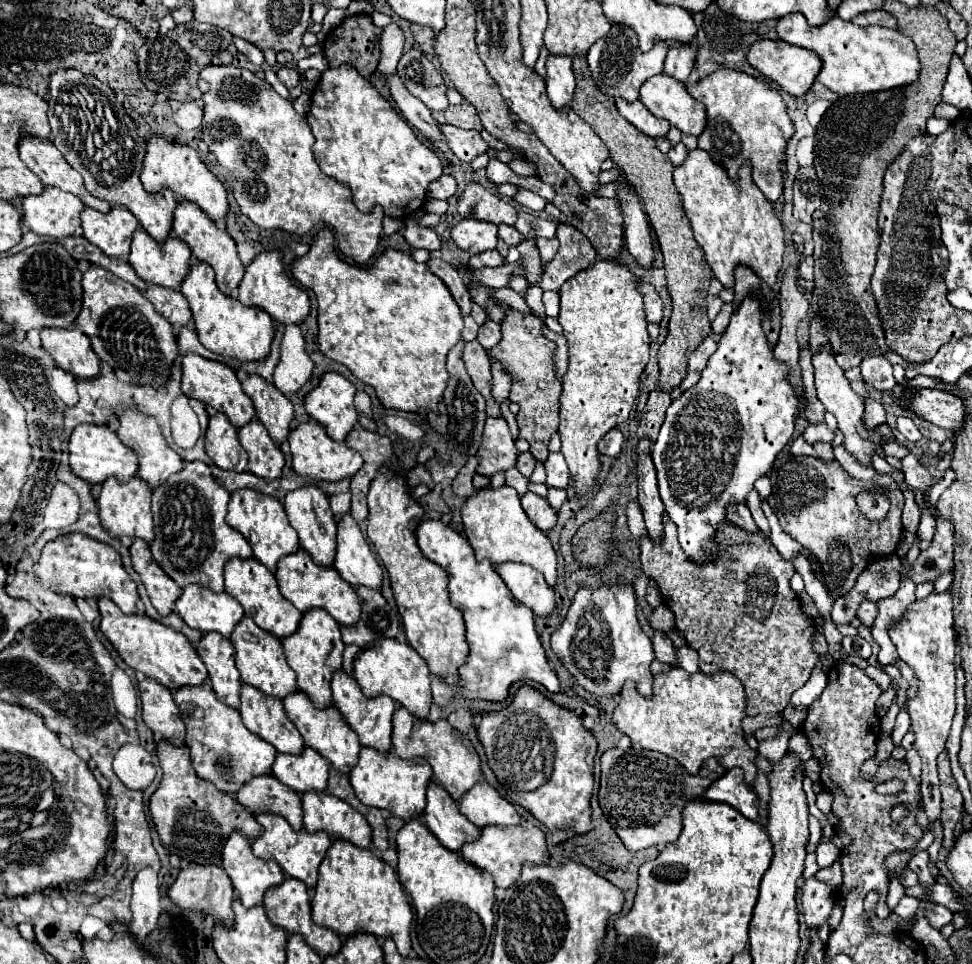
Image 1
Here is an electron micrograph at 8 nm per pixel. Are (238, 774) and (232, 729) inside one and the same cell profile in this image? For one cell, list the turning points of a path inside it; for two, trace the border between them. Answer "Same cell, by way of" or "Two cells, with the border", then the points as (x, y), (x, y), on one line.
Same cell, by way of (237, 752)

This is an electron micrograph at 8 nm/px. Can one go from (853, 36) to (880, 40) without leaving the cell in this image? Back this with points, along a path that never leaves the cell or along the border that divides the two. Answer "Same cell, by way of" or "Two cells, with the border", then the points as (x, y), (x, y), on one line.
Same cell, by way of (867, 43)

